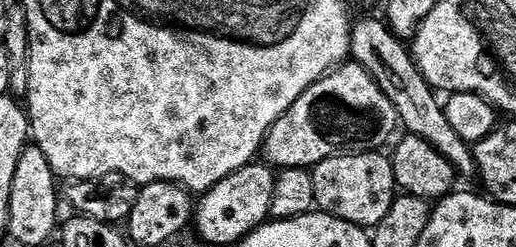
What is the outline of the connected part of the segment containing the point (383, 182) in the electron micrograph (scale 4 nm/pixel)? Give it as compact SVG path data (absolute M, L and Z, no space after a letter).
M351 151L342 153L339 157L329 157L319 165L313 166L314 204L321 212L331 213L333 217L338 217L341 221L363 227L373 227L384 219L384 215L388 215L398 185L393 175L393 163L385 152L357 152Z

